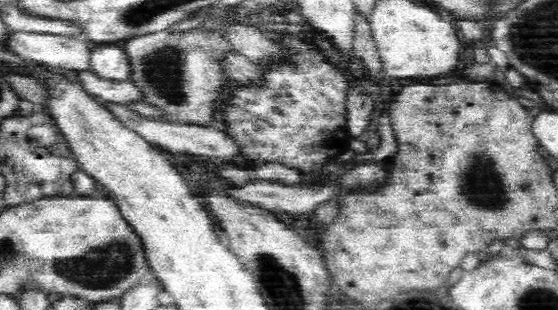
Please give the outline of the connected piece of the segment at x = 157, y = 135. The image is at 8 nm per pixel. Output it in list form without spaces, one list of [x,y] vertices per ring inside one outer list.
[[[108,103],[109,110],[117,115],[117,118],[136,132],[141,138],[145,139],[149,144],[155,146],[163,146],[171,152],[187,152],[187,154],[195,154],[195,156],[209,156],[213,158],[232,157],[241,154],[240,144],[232,138],[225,130],[221,131],[211,127],[195,126],[195,125],[174,125],[153,119],[146,119],[135,114],[135,112],[127,109],[125,105]]]

